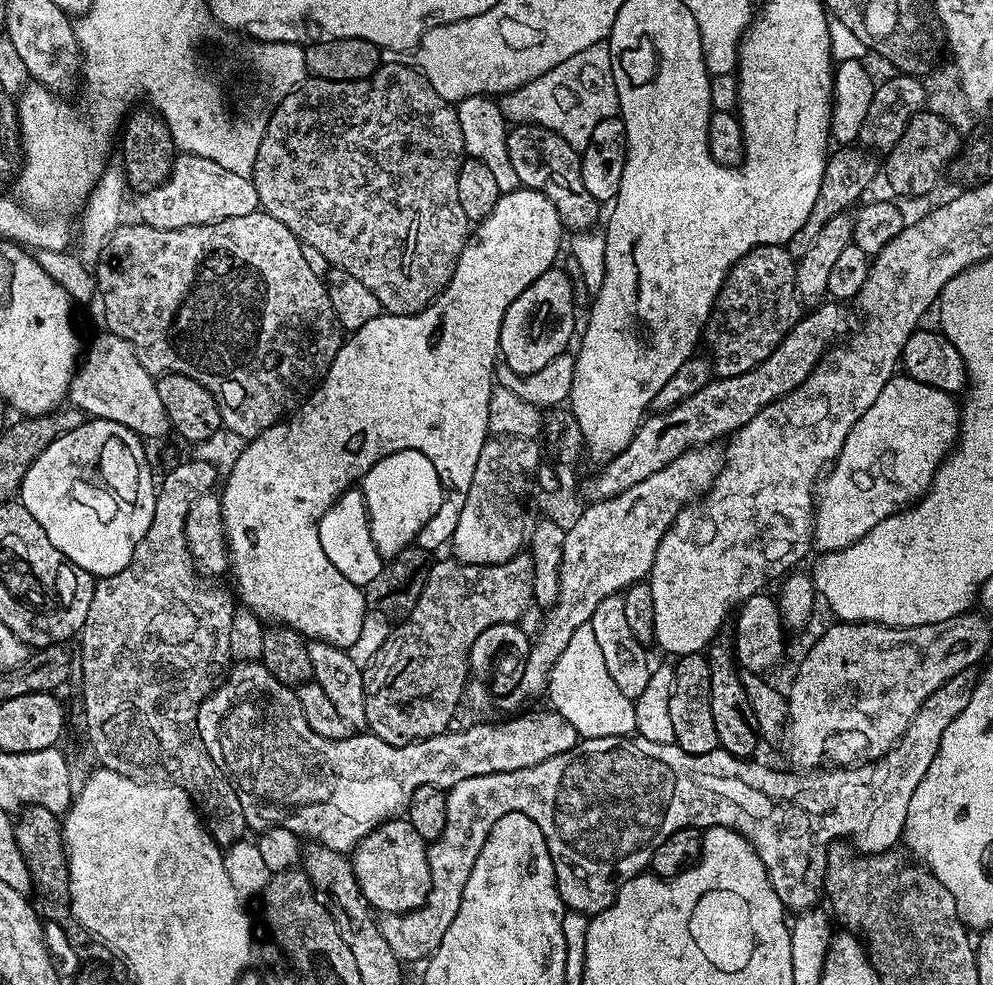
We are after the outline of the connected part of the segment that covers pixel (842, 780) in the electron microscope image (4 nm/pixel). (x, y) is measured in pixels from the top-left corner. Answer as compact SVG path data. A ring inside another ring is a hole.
M976 668L954 674L954 678L934 690L918 714L914 714L900 748L879 767L859 771L833 772L829 776L809 779L779 776L773 775L767 763L755 764L755 759L735 756L719 746L710 754L695 756L686 754L686 750L676 744L650 742L641 736L629 735L581 739L568 752L526 769L466 778L447 789L446 826L440 837L428 844L432 885L427 904L407 914L381 915L378 923L382 938L390 942L390 950L394 950L401 962L427 961L442 942L442 934L450 930L458 906L462 906L462 890L468 871L474 866L494 822L498 822L500 816L510 816L514 812L526 814L526 818L538 822L538 830L542 830L542 838L546 838L548 853L554 862L556 889L565 909L583 912L589 918L609 908L621 886L651 865L655 848L662 846L670 834L683 828L733 828L750 841L758 858L762 858L762 866L766 866L770 882L785 909L792 911L793 908L796 914L815 909L819 900L821 903L824 876L828 873L829 844L849 840L853 848L871 854L887 852L901 843L910 798L914 798L918 782L926 778L926 770L930 770L930 762L934 762L934 754L938 754L946 726L966 710L966 702L970 702L977 679Z

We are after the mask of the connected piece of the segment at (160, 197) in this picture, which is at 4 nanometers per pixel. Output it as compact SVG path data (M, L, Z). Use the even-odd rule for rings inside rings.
M198 154L177 155L168 180L154 190L139 193L135 199L139 223L162 230L242 218L242 214L250 214L260 208L258 192L248 176L234 174L232 168L218 166L216 160L202 158Z

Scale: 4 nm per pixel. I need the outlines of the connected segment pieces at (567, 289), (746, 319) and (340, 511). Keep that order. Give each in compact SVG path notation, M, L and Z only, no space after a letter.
M554 266L542 274L514 302L510 302L510 310L506 310L506 318L502 318L500 331L500 356L502 363L510 366L512 372L520 376L534 374L534 370L542 370L546 362L558 358L558 354L569 351L568 343L572 340L572 331L576 328L576 308L572 305L572 280Z
M759 244L735 264L728 272L726 282L718 294L716 304L707 324L702 329L702 340L712 351L712 371L719 378L734 378L738 374L746 374L746 370L754 370L780 345L782 338L790 334L790 330L801 318L802 297L796 290L796 260L789 254L787 247L778 244Z
M348 489L328 508L319 522L319 542L326 558L357 587L367 587L381 573L384 562L372 540L365 496L361 489Z

